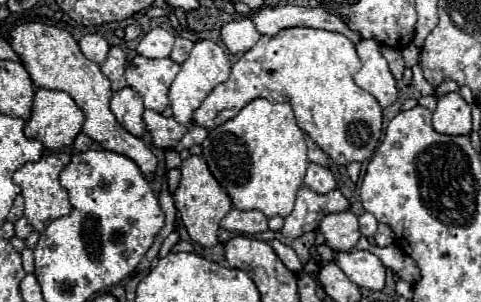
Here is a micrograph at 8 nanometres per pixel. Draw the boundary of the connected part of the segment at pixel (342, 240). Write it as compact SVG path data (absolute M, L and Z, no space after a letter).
M352 212L328 214L320 224L320 232L334 252L346 252L354 248L360 238L358 218Z

